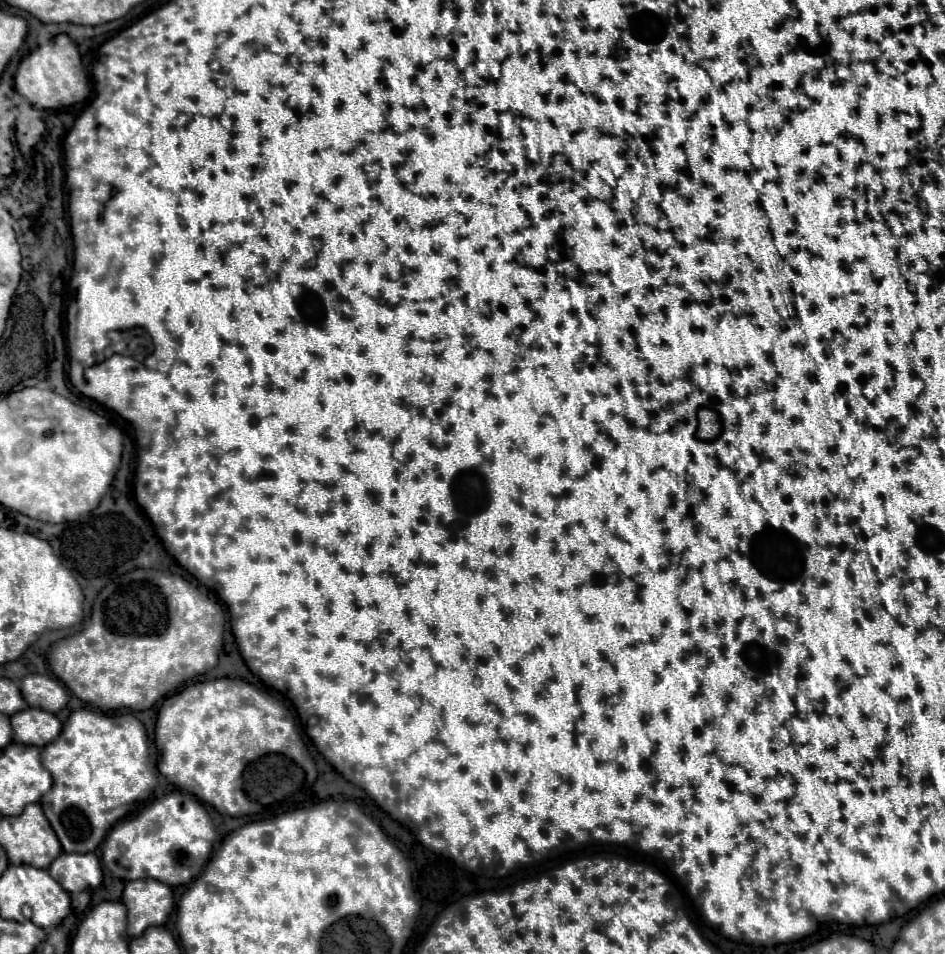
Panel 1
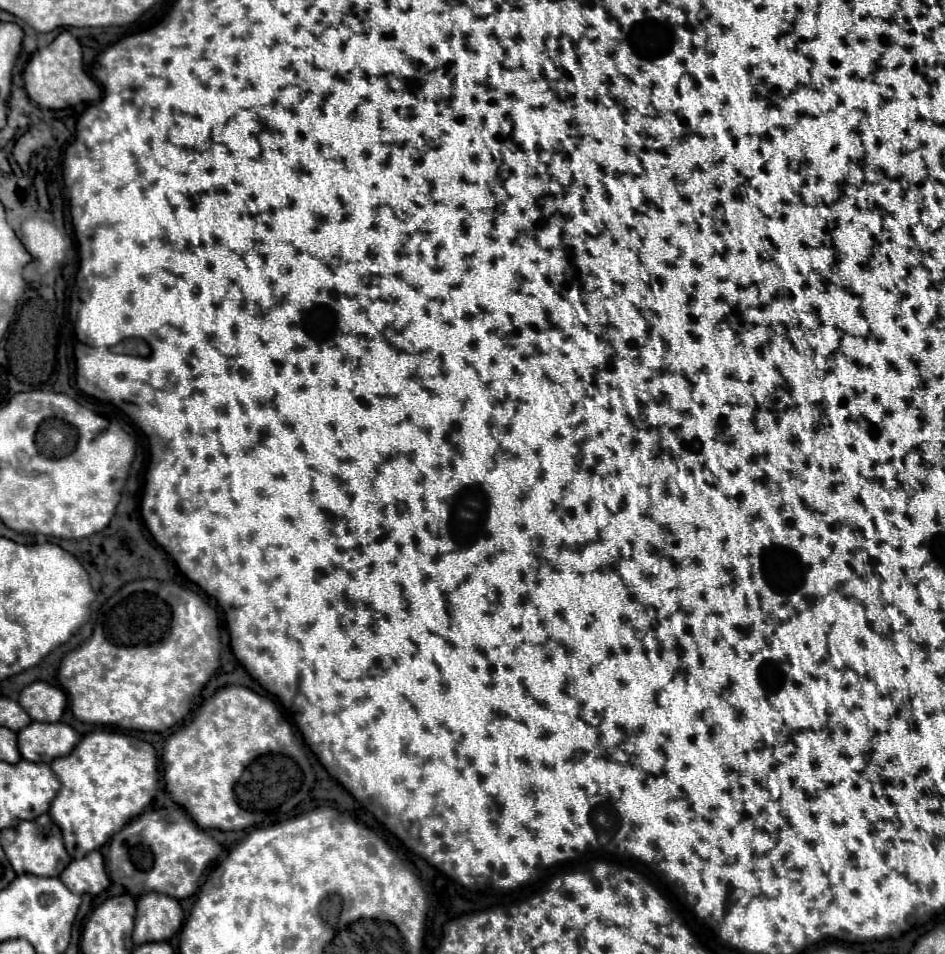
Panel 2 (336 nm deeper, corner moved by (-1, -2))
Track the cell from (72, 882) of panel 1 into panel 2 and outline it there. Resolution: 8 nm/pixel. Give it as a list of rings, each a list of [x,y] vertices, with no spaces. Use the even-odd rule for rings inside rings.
[[[99,851],[87,853],[83,859],[71,861],[59,879],[69,887],[69,891],[81,895],[99,895],[109,887],[109,875],[105,871],[103,855]]]

